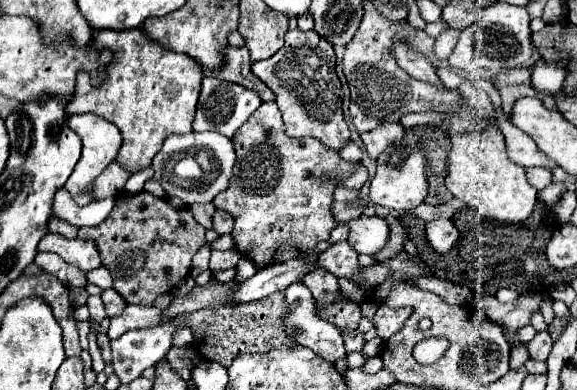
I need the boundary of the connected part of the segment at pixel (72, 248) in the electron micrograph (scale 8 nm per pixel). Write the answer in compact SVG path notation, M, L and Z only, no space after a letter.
M48 232L40 240L38 250L40 252L54 252L62 260L66 260L68 264L80 268L82 272L90 272L90 270L102 266L102 260L100 260L96 244L86 242L86 240L78 240L78 238L76 240L68 240L68 238L62 238L62 236L56 236L56 234Z

